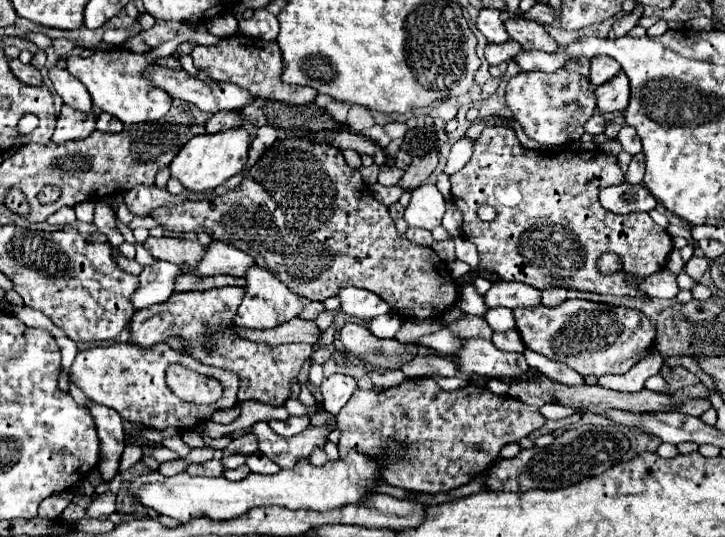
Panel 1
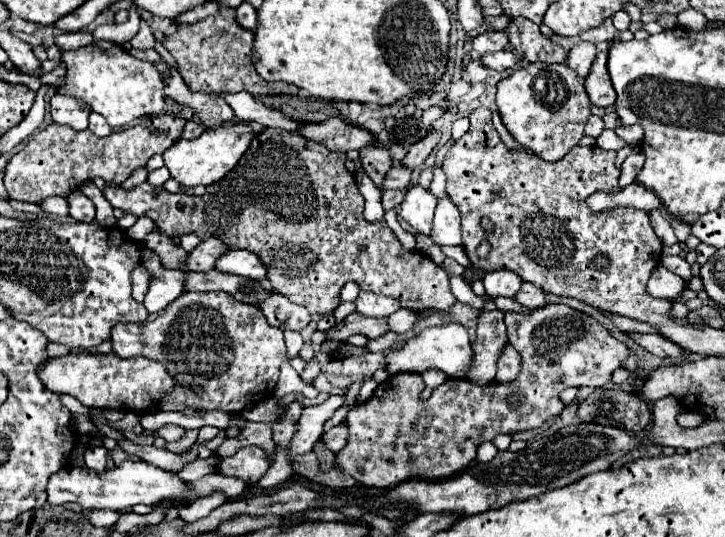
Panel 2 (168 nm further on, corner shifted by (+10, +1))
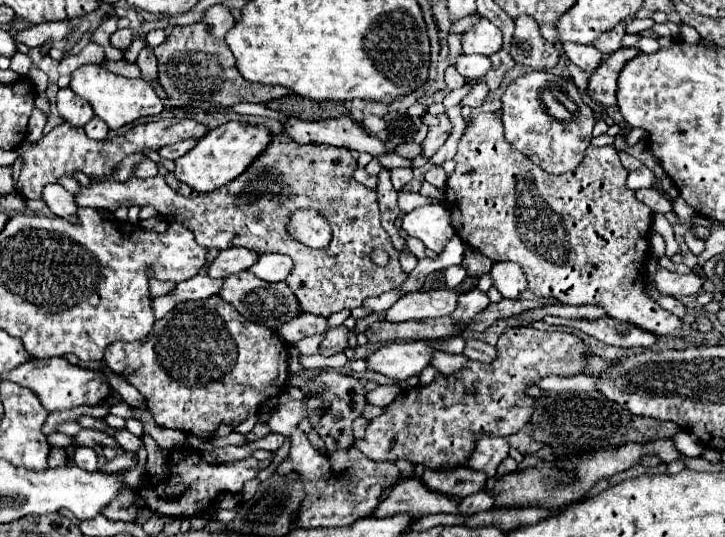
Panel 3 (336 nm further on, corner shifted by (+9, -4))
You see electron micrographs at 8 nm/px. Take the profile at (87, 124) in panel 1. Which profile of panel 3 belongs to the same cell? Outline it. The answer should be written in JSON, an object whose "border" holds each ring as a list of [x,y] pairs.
{"border":[[[63,87],[57,93],[57,111],[63,115],[63,119],[75,127],[83,127],[93,119],[93,107],[83,97],[75,95],[71,87]]]}

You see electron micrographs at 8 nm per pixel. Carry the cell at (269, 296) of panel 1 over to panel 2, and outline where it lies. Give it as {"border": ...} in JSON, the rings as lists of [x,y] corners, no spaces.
{"border":[[[274,290],[258,304],[258,308],[264,312],[268,324],[280,330],[302,330],[310,322],[310,312],[304,306],[290,302],[284,294]]]}

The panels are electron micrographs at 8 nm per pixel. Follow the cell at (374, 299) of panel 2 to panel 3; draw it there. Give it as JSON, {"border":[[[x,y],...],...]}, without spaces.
{"border":[[[449,289],[417,291],[401,297],[391,309],[387,309],[387,321],[411,321],[429,317],[447,317],[457,307],[457,293]]]}

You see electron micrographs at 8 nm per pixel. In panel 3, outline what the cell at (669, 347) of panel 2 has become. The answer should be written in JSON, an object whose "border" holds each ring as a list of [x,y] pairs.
{"border":[[[547,315],[543,319],[549,325],[559,325],[559,327],[571,327],[571,329],[581,329],[583,333],[607,343],[607,345],[615,345],[615,347],[651,347],[655,343],[655,335],[651,335],[649,331],[633,325],[633,323],[625,323],[625,321],[617,321],[613,317],[601,317],[595,321],[587,321],[587,319],[563,319],[563,317],[551,317]]]}

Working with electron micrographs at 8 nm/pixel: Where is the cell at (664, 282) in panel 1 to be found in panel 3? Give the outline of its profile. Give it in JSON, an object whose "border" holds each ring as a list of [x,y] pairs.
{"border":[[[659,269],[655,273],[655,283],[663,295],[697,295],[703,285],[697,273],[679,275],[679,273],[671,273],[665,269]]]}

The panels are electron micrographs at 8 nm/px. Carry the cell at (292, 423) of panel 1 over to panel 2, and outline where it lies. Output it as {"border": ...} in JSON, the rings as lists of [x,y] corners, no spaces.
{"border":[[[292,402],[286,410],[286,414],[272,424],[272,440],[274,444],[282,444],[286,446],[286,442],[290,442],[290,438],[294,436],[294,426],[300,418],[300,412],[302,412],[302,406],[298,402]]]}

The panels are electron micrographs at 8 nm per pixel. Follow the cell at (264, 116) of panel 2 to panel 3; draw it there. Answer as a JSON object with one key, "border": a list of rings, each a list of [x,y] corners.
{"border":[[[291,117],[285,123],[285,133],[291,135],[291,139],[295,139],[297,143],[325,143],[325,145],[355,149],[359,153],[369,153],[373,157],[395,151],[395,147],[383,143],[379,137],[369,135],[351,117],[323,119],[315,123]]]}

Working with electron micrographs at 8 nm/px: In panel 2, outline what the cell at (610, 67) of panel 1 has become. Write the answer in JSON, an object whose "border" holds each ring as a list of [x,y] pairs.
{"border":[[[578,42],[572,46],[572,50],[568,52],[568,66],[582,78],[588,76],[594,60],[596,60],[596,46],[592,42]]]}

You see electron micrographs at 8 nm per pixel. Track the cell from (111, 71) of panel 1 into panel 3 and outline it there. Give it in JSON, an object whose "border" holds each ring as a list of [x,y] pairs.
{"border":[[[83,65],[73,73],[73,81],[71,81],[71,89],[81,95],[83,99],[87,99],[95,111],[97,117],[101,117],[109,129],[117,131],[119,127],[133,123],[139,117],[147,117],[147,115],[159,115],[165,107],[161,103],[161,99],[155,95],[155,91],[143,81],[143,79],[127,79],[115,73],[105,71],[99,65]]]}

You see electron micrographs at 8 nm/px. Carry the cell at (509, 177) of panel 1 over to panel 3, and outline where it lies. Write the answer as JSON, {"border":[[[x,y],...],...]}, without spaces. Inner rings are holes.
{"border":[[[477,113],[459,141],[455,171],[447,179],[445,205],[457,235],[491,261],[519,263],[527,275],[529,291],[535,295],[553,297],[565,305],[601,305],[613,319],[635,323],[655,335],[675,337],[681,333],[679,317],[661,309],[645,293],[643,277],[649,257],[647,235],[651,229],[651,209],[639,203],[635,193],[627,189],[627,175],[629,171],[621,165],[613,145],[589,147],[575,171],[549,175],[505,141],[501,117],[495,113]],[[517,185],[531,189],[531,193],[525,191],[525,227],[523,219],[519,225],[521,209],[517,207]]]}

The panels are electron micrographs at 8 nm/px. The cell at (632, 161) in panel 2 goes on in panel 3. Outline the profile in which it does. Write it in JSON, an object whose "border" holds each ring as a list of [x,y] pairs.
{"border":[[[645,165],[639,167],[639,169],[635,169],[635,171],[631,171],[629,177],[627,177],[627,187],[631,191],[643,189],[643,187],[655,187],[655,183],[657,183],[657,179],[655,179],[653,171],[647,169]]]}

